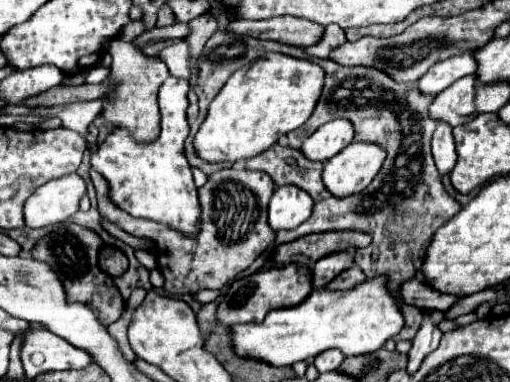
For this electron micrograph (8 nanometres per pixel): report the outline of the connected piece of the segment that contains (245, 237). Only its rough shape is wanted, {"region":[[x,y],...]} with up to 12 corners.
{"region":[[225,168],[199,188],[199,232],[115,208],[103,218],[157,244],[169,294],[223,288],[275,240],[271,178]]}

